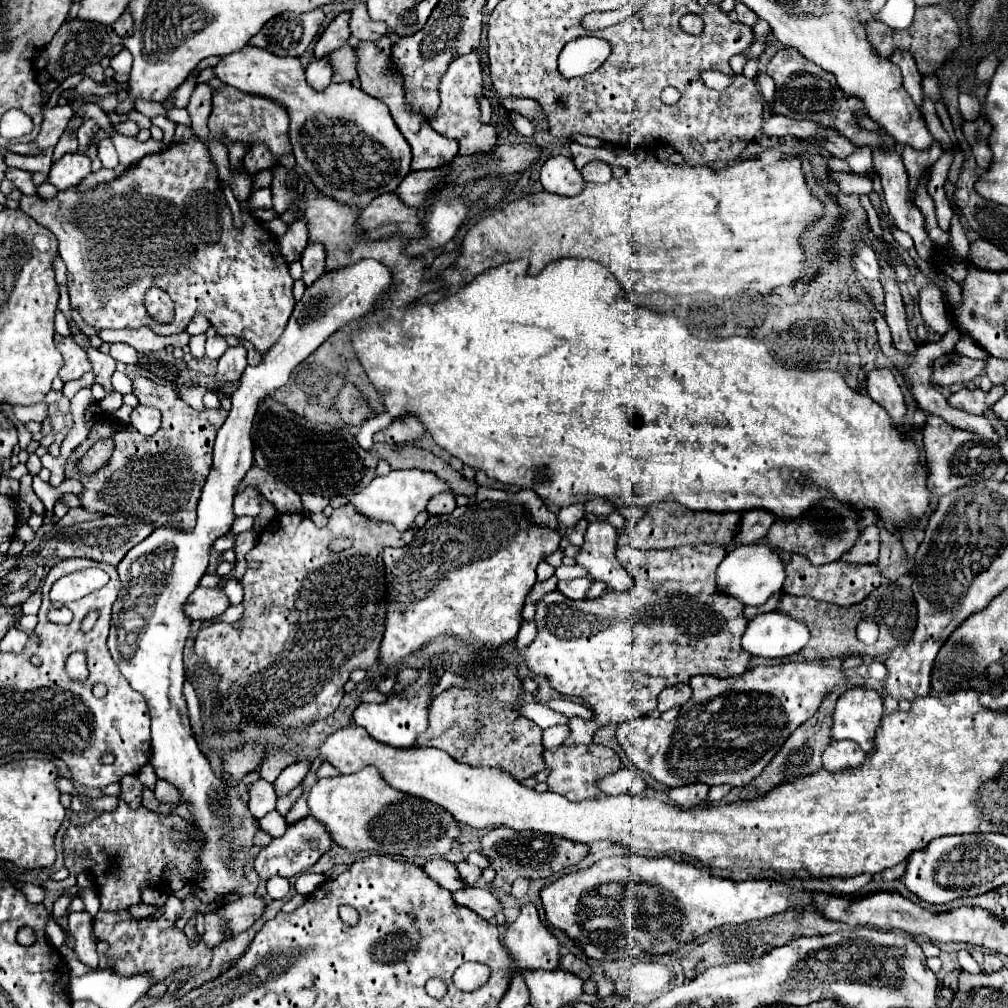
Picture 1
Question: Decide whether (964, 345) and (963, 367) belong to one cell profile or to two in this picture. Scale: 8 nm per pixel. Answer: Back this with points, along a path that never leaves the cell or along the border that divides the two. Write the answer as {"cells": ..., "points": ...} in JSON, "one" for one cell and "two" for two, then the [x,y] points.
{"cells":"two","points":[[954,351],[958,354],[962,354],[962,356],[967,356],[973,359],[986,361]]}

